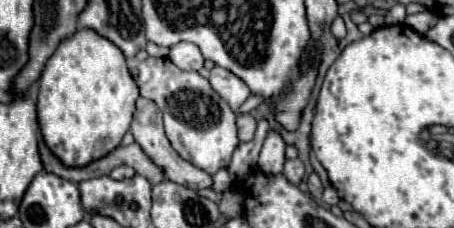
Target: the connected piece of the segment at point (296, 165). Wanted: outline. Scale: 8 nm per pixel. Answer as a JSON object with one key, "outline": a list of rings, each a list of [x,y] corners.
{"outline":[[[293,159],[293,161],[285,161],[285,171],[283,171],[283,175],[287,177],[287,181],[289,183],[293,183],[293,185],[299,185],[301,183],[301,179],[303,179],[303,163],[299,161],[299,159]]]}

